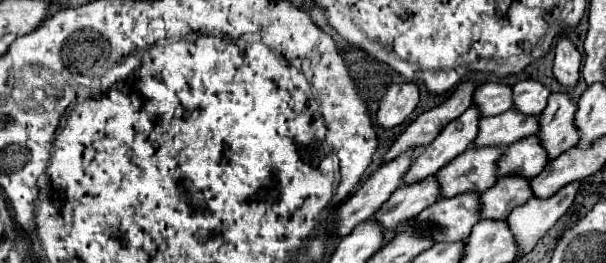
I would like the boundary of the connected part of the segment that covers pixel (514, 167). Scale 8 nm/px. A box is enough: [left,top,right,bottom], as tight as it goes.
[499,135,547,177]

